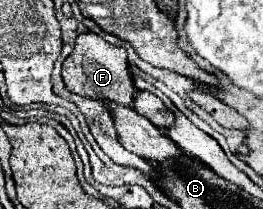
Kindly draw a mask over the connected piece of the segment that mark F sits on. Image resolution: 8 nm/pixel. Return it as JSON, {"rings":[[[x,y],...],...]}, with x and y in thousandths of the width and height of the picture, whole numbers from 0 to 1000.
{"rings":[[[323,153],[293,172],[278,249],[240,297],[240,392],[270,440],[300,459],[331,459],[331,469],[384,478],[384,488],[414,478],[460,507],[490,507],[521,440],[521,421],[506,411],[498,354],[490,354],[475,230],[422,220],[354,153]]]}

